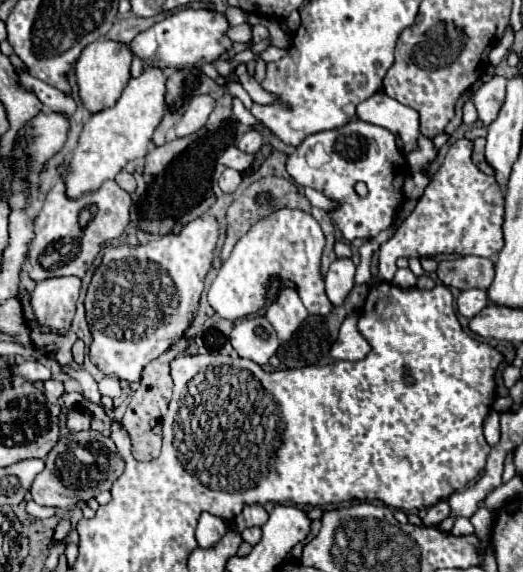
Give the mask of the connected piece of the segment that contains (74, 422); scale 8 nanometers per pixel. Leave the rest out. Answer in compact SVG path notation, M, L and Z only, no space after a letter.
M71 410L69 414L65 414L63 416L63 424L65 426L69 426L69 434L73 434L73 432L79 432L79 430L87 430L89 428L89 424L91 424L91 420L87 418L87 416L83 416L81 412L77 412L77 410Z

